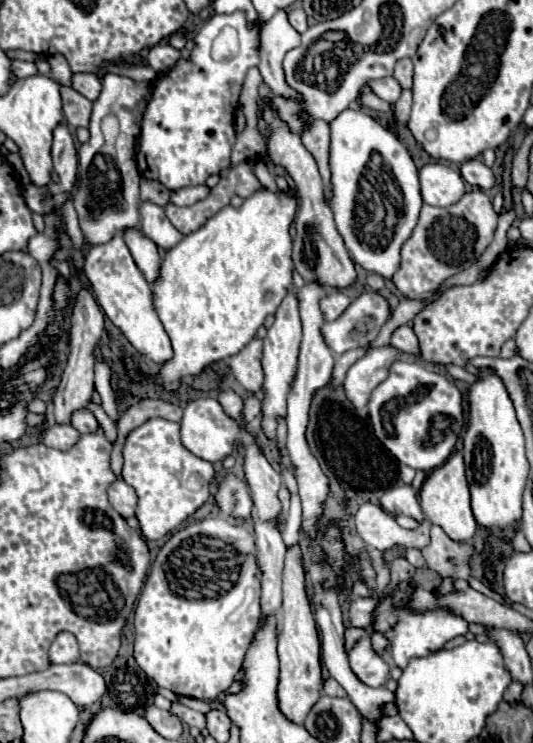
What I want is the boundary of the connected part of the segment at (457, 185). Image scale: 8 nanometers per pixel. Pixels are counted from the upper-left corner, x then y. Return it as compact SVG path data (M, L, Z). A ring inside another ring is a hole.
M429 163L419 171L421 197L427 205L449 207L465 195L465 183L457 171L443 163Z

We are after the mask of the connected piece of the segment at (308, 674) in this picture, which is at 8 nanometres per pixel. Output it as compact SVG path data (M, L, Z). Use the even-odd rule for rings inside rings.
M299 545L287 551L285 557L285 569L283 569L283 605L279 611L279 623L277 623L277 655L281 661L281 671L279 671L279 685L277 685L277 703L279 711L293 723L301 725L311 711L311 707L319 699L321 691L321 643L315 627L315 619L311 613L311 605L305 593L305 573L303 573L303 557ZM319 683L319 689L317 689Z

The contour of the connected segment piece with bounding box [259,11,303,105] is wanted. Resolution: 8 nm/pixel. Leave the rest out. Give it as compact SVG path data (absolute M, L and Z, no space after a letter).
M277 11L267 23L261 25L261 63L259 71L265 79L265 83L271 87L271 91L285 99L295 99L303 105L303 97L297 91L291 91L287 87L285 75L283 75L283 57L287 51L299 47L301 37L287 21L285 11Z

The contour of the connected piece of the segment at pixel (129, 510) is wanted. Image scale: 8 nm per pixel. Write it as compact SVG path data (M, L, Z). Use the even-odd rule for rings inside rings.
M117 479L111 487L109 487L109 503L111 507L125 519L135 515L135 503L137 503L137 495L135 489L127 483L123 483L123 479Z

